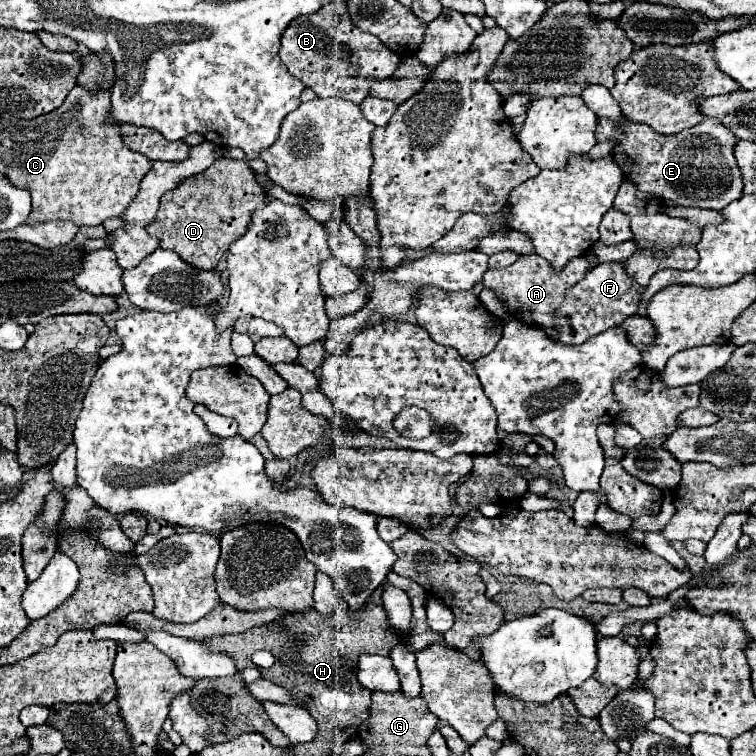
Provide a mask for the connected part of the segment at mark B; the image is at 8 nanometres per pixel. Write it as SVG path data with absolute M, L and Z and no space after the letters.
M346 1L328 3L314 15L294 19L284 31L280 57L288 71L318 97L344 97L356 105L368 97L368 79L388 79L400 63L400 57L378 37L364 33L352 23Z

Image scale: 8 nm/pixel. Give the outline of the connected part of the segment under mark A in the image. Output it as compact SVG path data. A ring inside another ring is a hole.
M520 255L516 263L504 269L488 269L484 273L484 287L494 289L506 303L508 303L508 315L512 319L522 319L528 325L534 327L552 327L554 325L554 309L562 303L566 289L576 285L586 271L590 269L590 263L586 257L572 259L562 273L556 273L548 261L544 261L540 255Z

